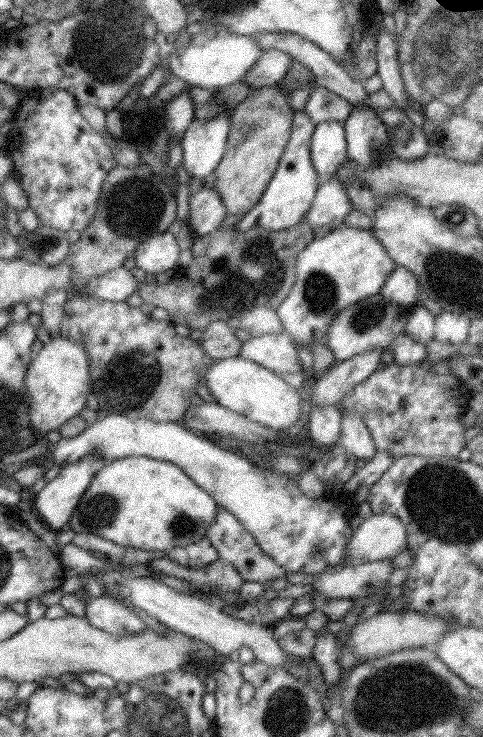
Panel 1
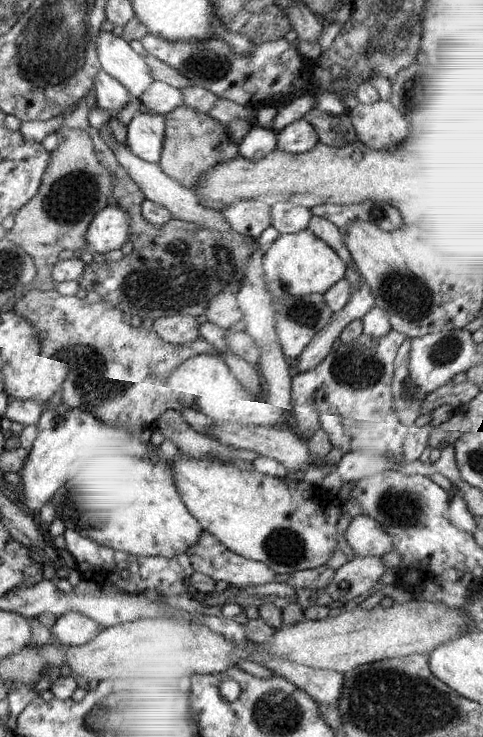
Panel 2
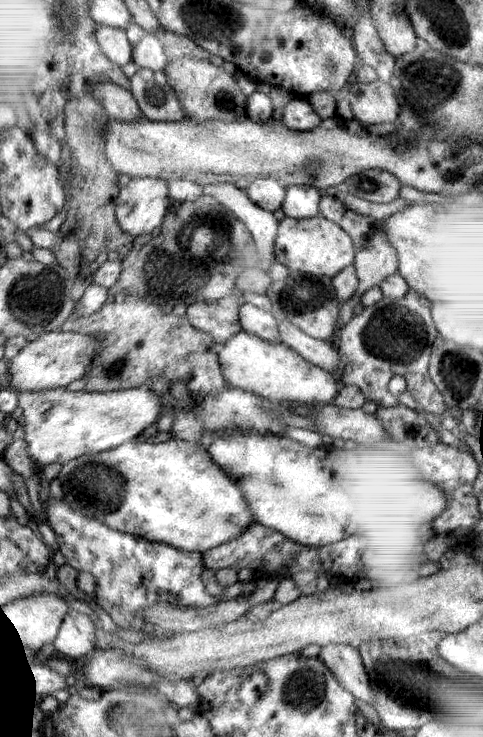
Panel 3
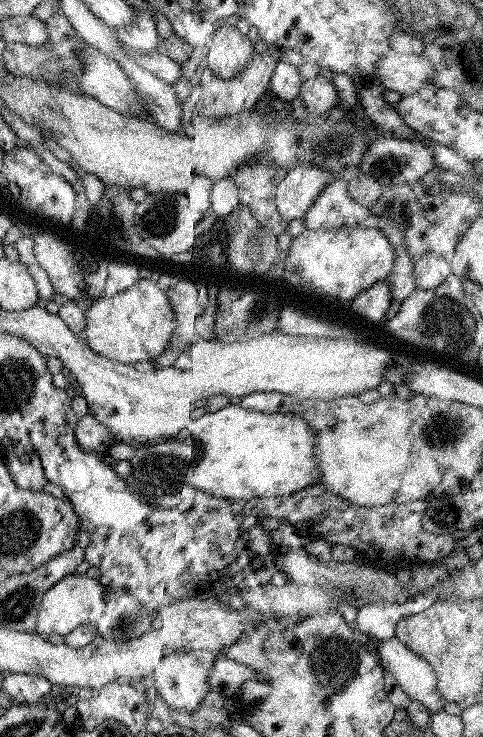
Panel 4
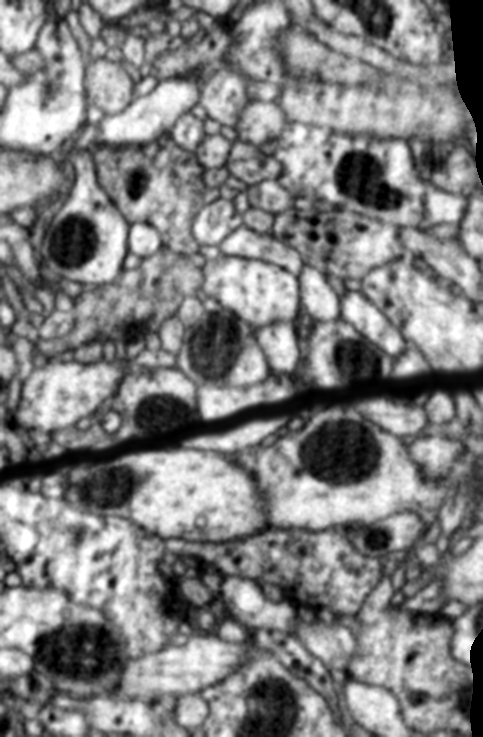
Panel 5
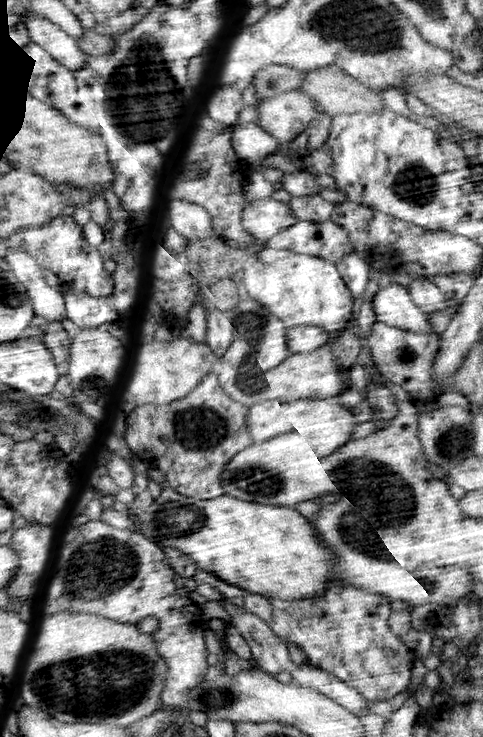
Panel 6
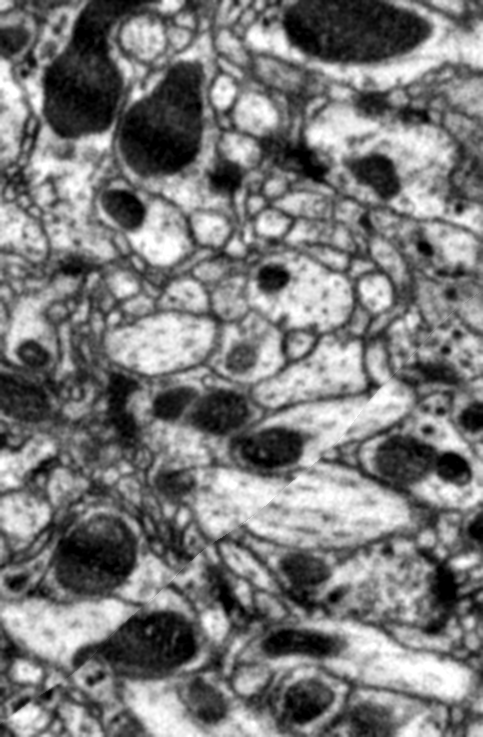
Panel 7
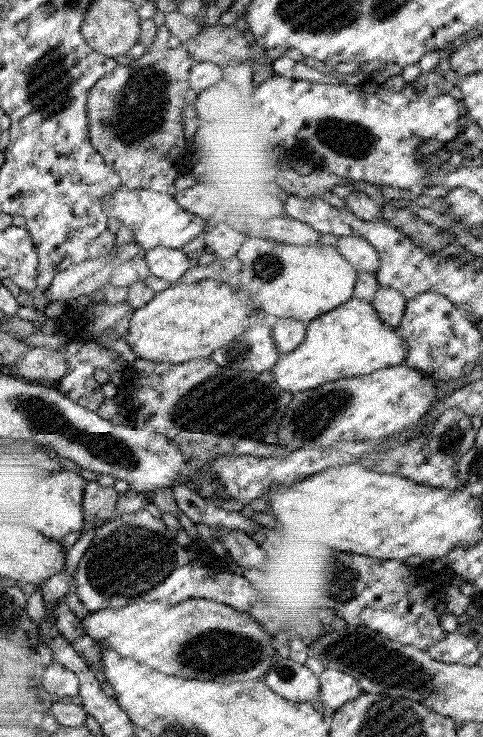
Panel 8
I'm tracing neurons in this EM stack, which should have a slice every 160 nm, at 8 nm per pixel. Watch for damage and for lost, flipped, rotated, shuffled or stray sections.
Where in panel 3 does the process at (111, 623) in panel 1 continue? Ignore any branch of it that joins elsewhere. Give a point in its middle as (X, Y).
(80, 633)

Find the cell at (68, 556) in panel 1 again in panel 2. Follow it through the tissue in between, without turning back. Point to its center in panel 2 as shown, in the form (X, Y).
(20, 524)

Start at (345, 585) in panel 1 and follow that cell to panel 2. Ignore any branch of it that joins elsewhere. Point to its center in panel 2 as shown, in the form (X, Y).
(359, 577)

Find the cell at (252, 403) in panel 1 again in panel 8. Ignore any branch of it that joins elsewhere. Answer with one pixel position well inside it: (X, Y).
(353, 341)

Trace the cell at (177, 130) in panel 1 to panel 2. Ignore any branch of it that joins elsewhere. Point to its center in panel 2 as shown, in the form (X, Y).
(111, 94)

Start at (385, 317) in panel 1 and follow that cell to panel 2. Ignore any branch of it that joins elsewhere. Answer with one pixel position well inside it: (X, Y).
(298, 320)

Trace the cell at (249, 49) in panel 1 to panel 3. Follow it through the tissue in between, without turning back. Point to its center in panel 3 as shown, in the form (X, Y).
(106, 8)

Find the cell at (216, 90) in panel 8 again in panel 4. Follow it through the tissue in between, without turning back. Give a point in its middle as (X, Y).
(404, 73)

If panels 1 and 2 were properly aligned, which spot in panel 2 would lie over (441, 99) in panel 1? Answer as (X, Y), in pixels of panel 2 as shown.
(384, 91)

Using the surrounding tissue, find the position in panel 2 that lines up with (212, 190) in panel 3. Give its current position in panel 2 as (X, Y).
(194, 217)

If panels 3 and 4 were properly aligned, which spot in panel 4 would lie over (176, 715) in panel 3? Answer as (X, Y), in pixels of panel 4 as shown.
(189, 657)

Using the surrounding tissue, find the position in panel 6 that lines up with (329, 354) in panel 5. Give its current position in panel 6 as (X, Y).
(366, 343)

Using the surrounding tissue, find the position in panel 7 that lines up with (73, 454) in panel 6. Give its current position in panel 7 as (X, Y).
(12, 423)

